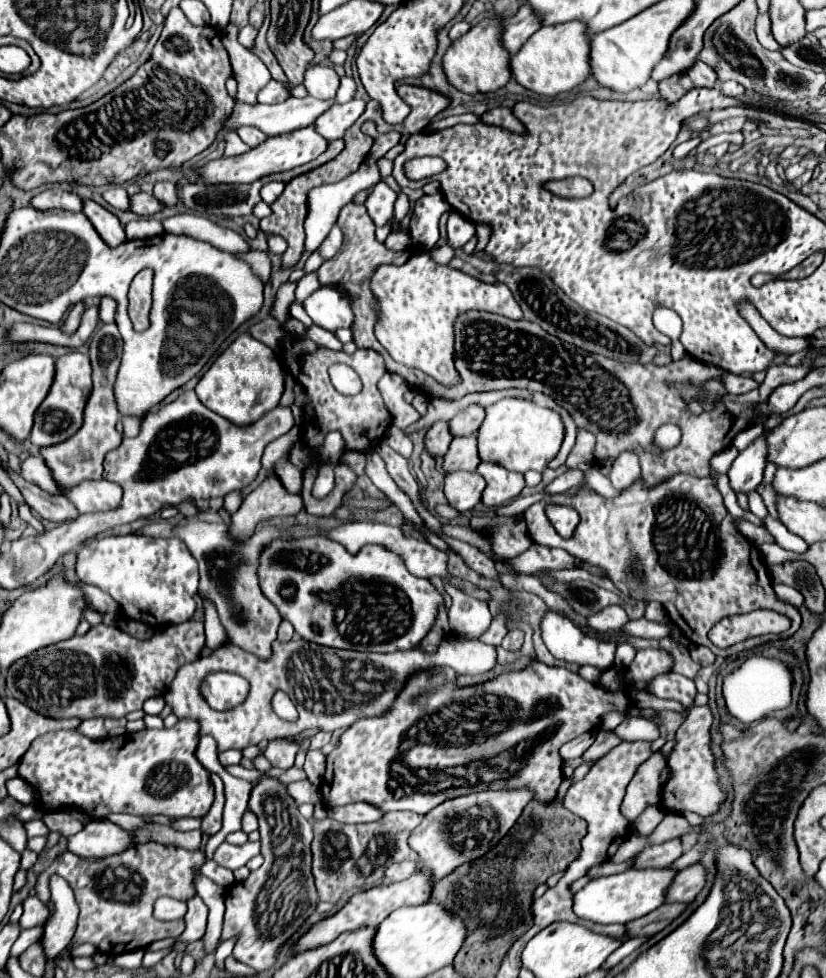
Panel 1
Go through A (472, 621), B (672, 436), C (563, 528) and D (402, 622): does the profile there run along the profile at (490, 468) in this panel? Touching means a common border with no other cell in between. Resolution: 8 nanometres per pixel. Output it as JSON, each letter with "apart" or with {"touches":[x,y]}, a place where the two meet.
{"A":"apart","B":"apart","C":"apart","D":"apart"}

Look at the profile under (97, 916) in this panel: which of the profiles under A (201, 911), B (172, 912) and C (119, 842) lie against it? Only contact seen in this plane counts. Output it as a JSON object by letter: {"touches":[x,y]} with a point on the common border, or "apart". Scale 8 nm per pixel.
{"A":{"touches":[184,928]},"B":{"touches":[166,896]},"C":{"touches":[99,857]}}

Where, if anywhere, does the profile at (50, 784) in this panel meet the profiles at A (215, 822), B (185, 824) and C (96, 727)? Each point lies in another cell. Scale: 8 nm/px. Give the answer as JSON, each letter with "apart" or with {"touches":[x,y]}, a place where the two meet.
{"A":{"touches":[214,795]},"B":{"touches":[191,817]},"C":{"touches":[90,737]}}

